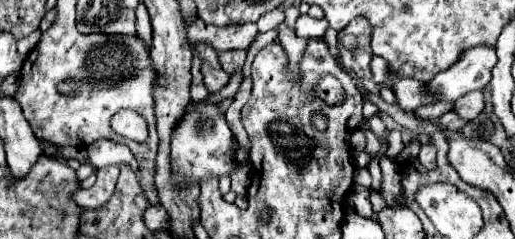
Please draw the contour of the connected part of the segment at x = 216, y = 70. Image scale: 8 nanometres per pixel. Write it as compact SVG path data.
M199 42L199 44L193 44L193 50L201 58L203 84L209 88L209 92L219 92L229 82L229 74L225 74L225 70L221 68L215 48L209 46L209 44Z

